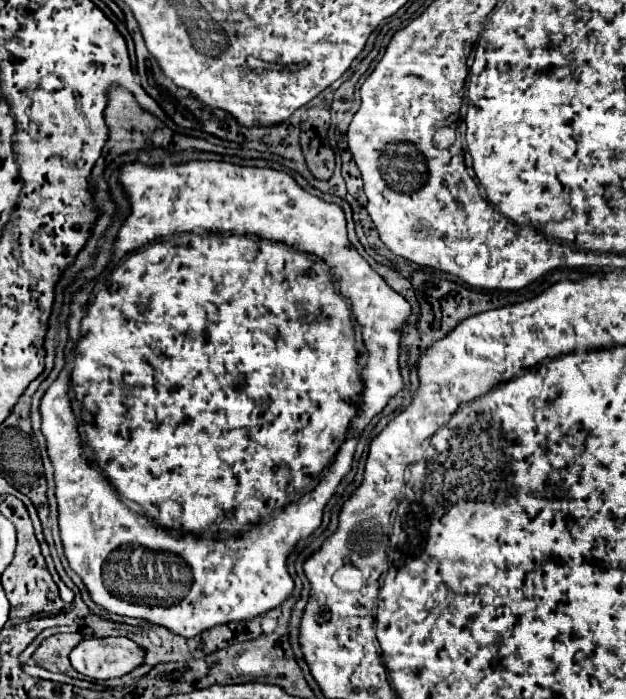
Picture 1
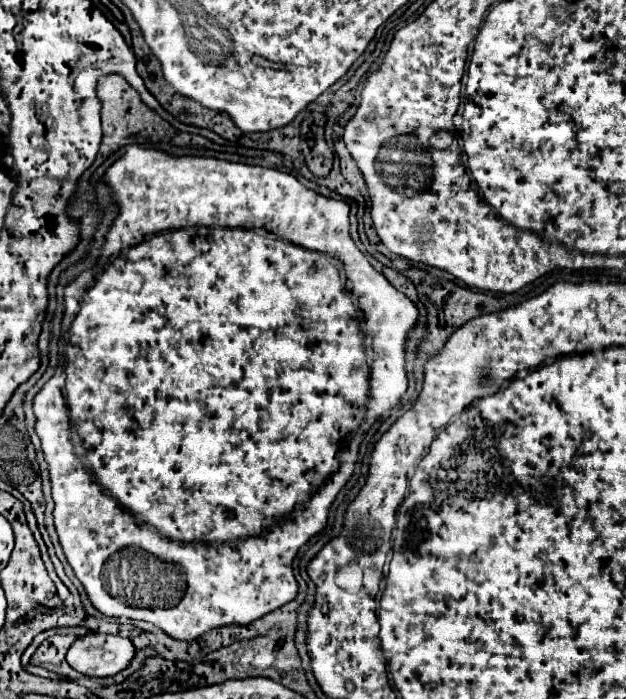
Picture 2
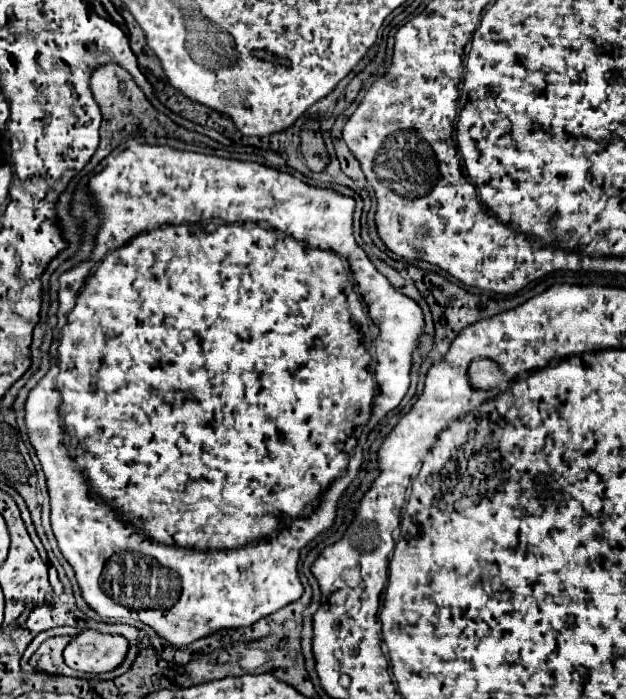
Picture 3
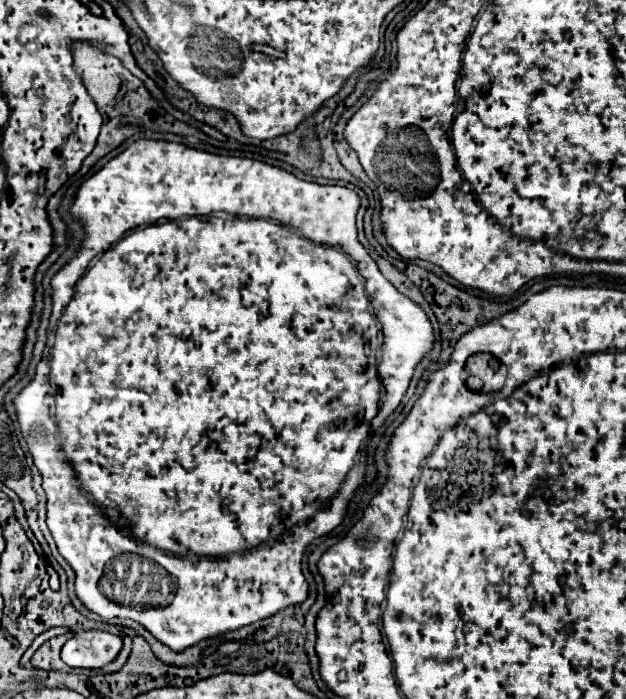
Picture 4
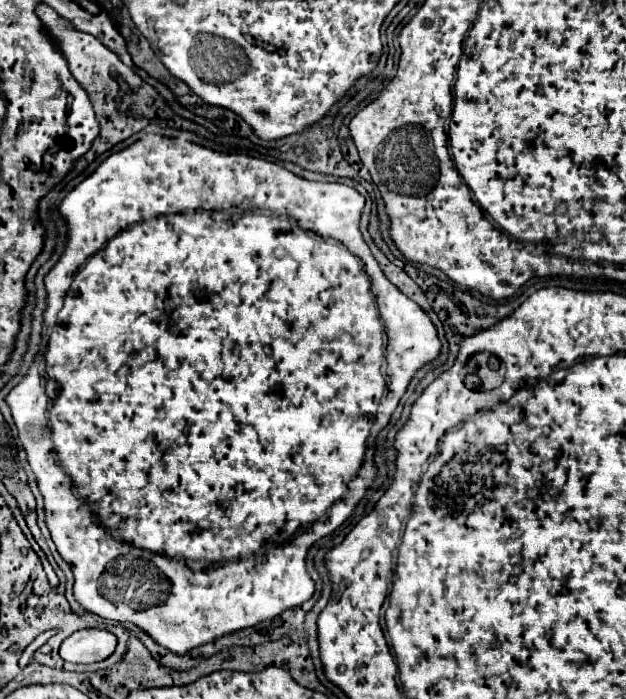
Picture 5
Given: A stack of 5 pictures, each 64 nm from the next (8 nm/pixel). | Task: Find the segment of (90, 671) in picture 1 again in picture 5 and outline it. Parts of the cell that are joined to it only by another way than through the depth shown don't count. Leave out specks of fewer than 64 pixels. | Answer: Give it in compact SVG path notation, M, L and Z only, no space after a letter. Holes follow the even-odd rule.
M78 630L60 646L60 656L72 664L106 660L116 650L116 636L106 630Z

